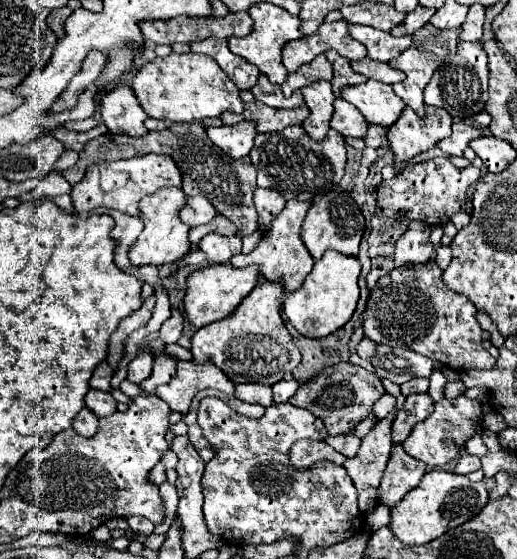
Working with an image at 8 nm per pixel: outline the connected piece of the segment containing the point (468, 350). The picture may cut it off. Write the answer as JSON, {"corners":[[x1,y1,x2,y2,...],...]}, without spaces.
{"corners":[[433,259,427,261,425,265,409,265,409,269,393,269,385,277,381,277,367,301,365,319,363,319,365,335,375,343,383,343,389,347,407,347,411,351,417,351,455,371,491,369,495,365,495,359,489,355,487,349,481,347,483,329,477,321,475,305,465,295,451,291,441,281,441,277,443,277,443,271,437,267]]}

